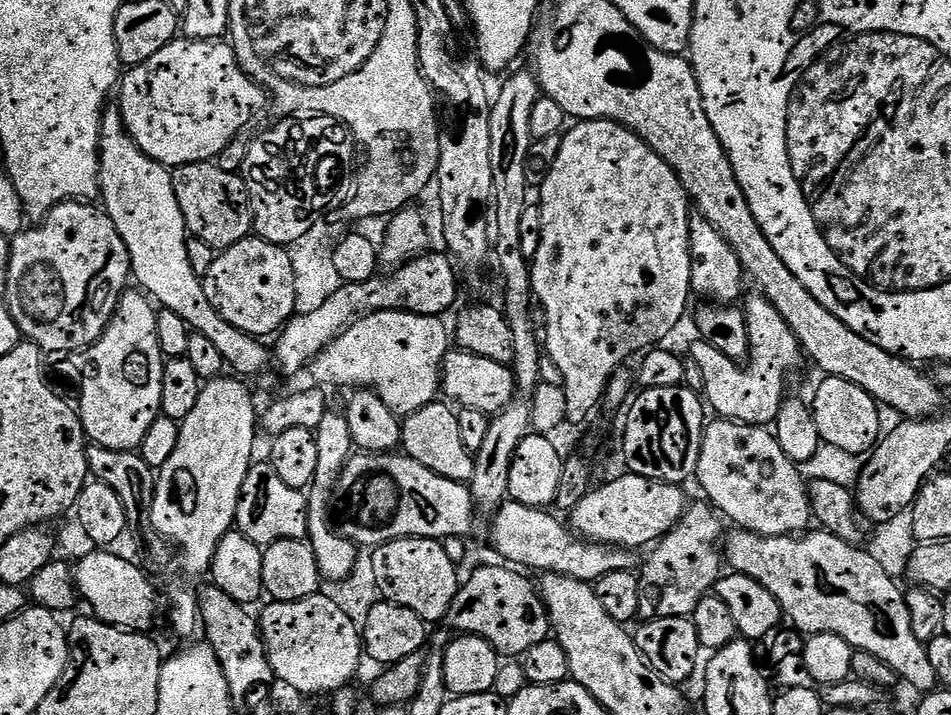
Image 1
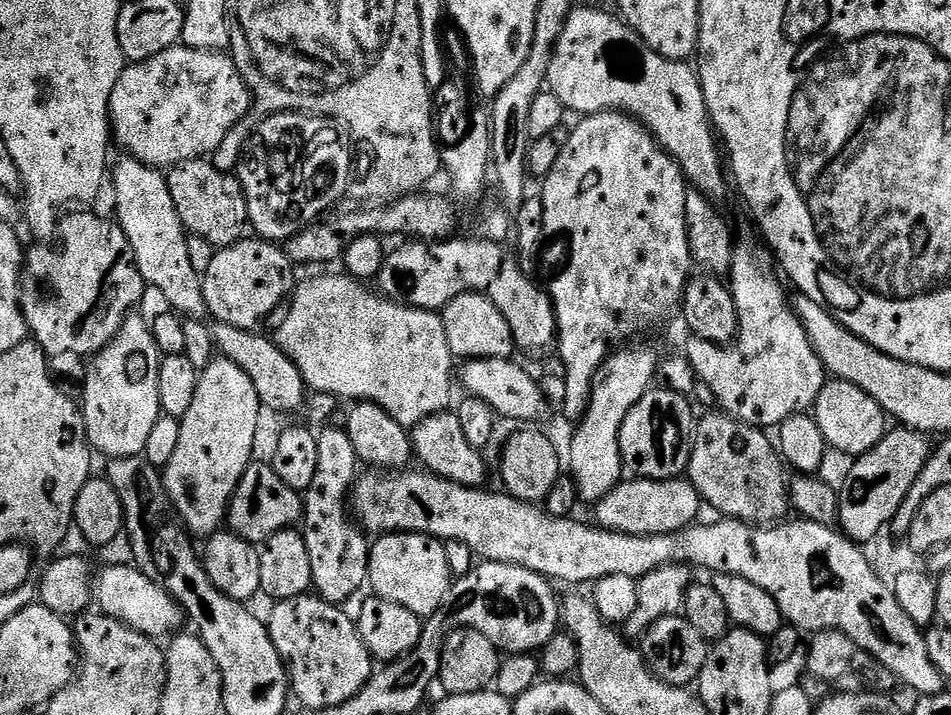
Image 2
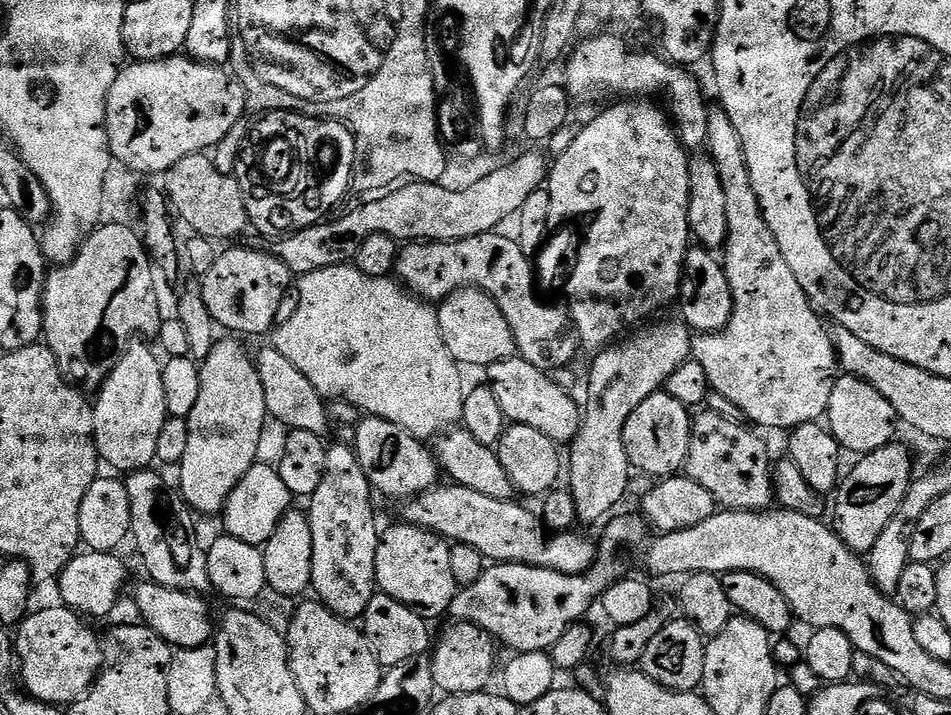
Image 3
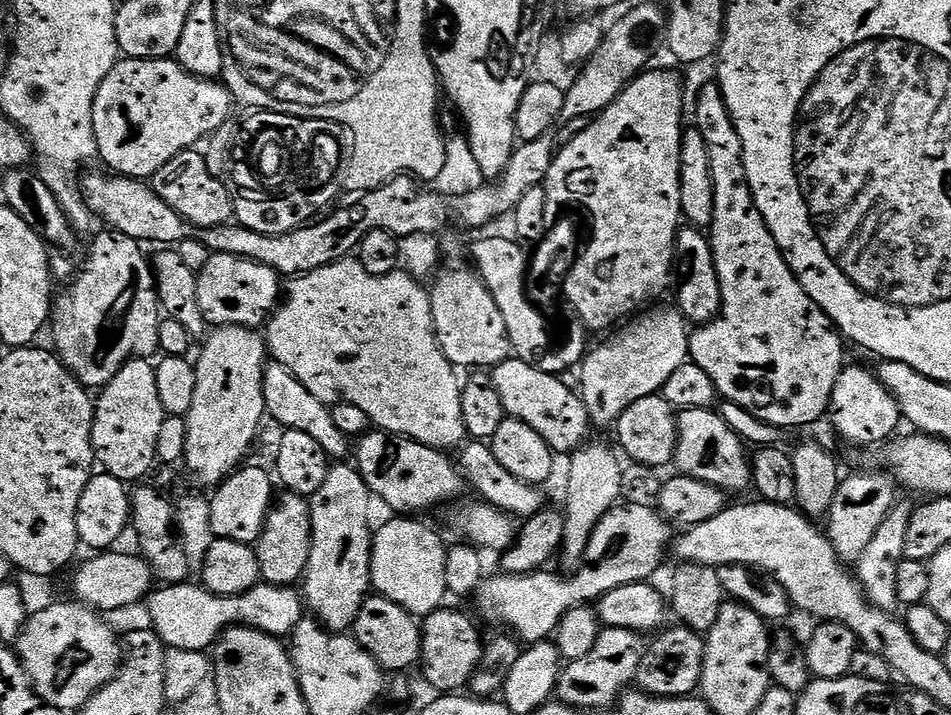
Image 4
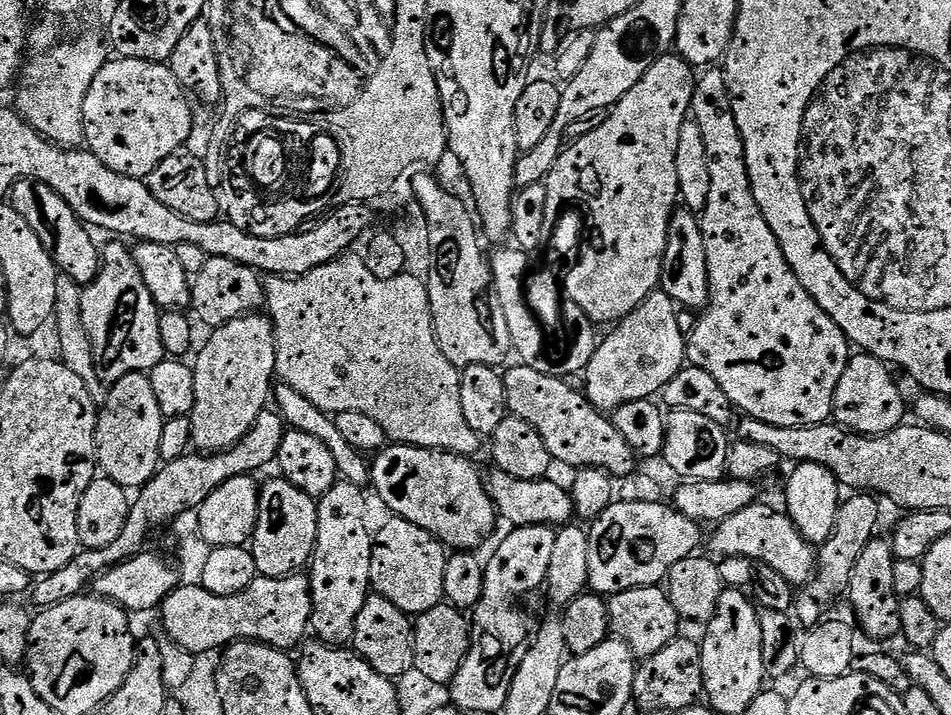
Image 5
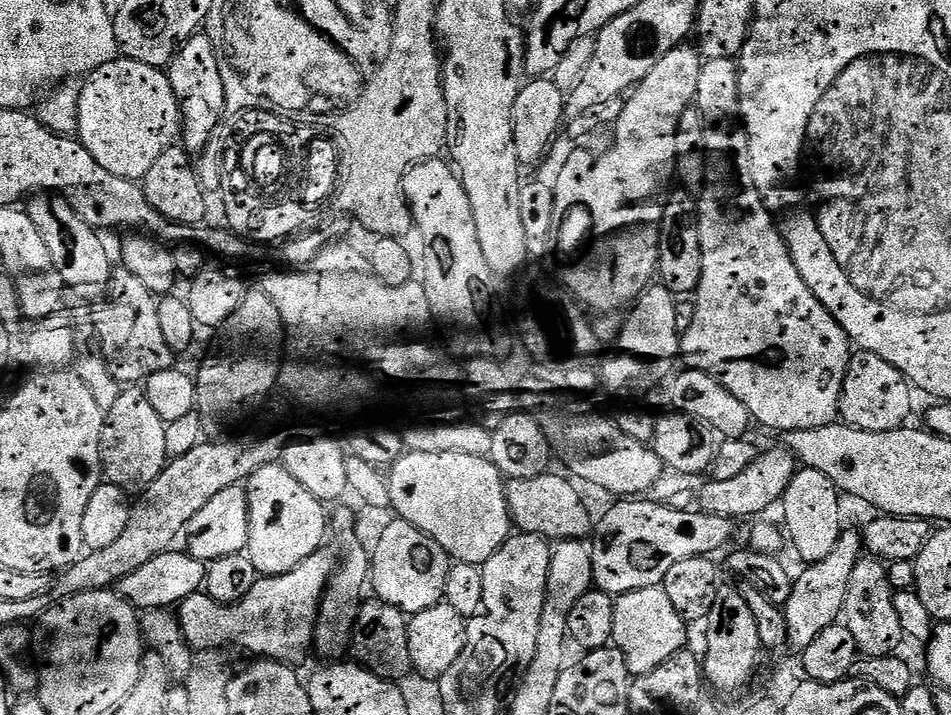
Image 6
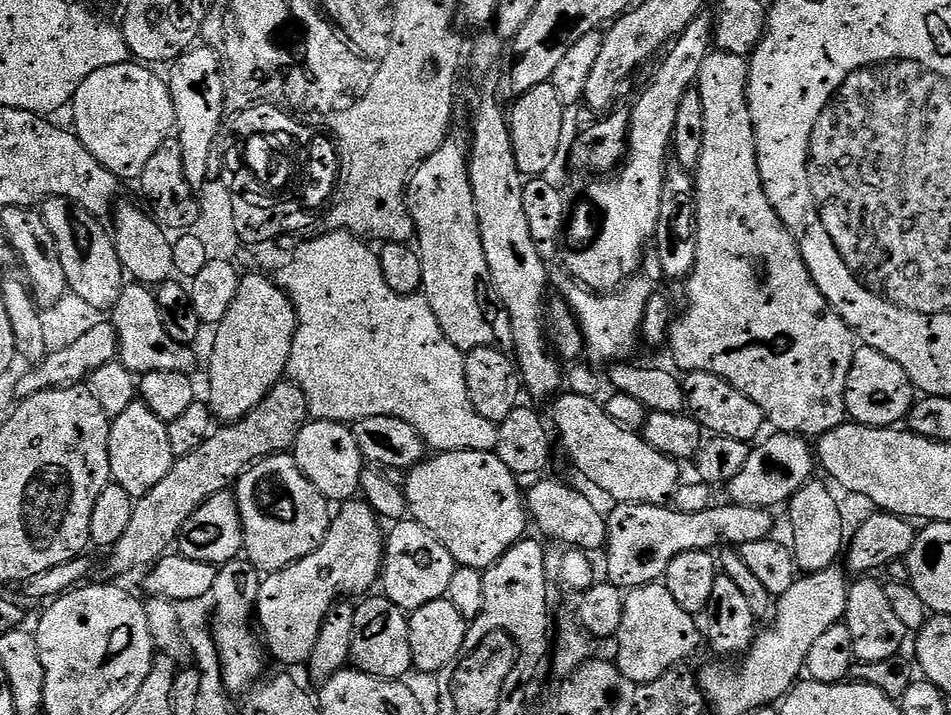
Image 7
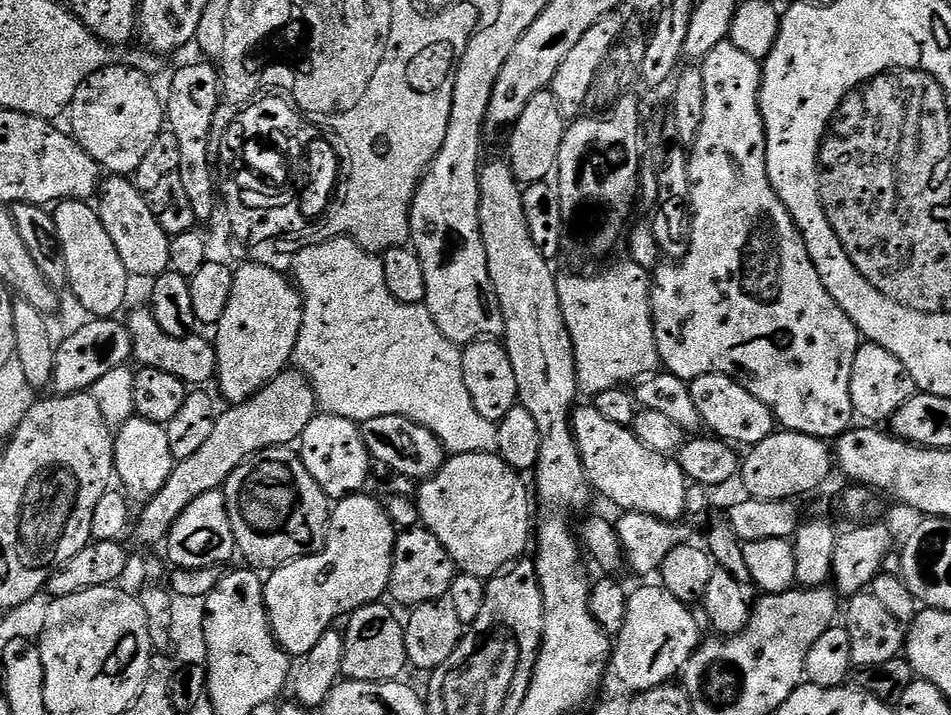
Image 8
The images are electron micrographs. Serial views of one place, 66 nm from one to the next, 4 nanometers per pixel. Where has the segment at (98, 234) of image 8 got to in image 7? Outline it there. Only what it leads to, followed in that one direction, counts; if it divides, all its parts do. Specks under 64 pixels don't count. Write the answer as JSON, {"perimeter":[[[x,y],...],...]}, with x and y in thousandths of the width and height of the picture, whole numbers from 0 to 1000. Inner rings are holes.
{"perimeter":[[[53,274],[44,285],[44,301],[57,338],[61,344],[61,361],[65,361],[65,378],[69,378],[69,394],[74,408],[86,417],[91,427],[102,429],[107,438],[121,431],[132,401],[132,382],[122,354],[122,337],[108,319],[102,303],[96,302],[86,288],[74,277]]]}

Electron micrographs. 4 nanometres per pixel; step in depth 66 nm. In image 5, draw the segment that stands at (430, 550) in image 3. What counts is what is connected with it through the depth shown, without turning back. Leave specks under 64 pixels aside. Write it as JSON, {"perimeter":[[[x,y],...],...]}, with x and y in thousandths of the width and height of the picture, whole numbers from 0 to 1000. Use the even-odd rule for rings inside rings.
{"perimeter":[[[420,724],[409,726],[409,733],[404,733],[394,745],[391,758],[391,779],[389,780],[389,808],[391,810],[390,827],[394,832],[406,836],[419,848],[419,853],[430,859],[441,859],[461,848],[467,839],[467,810],[469,808],[469,786],[472,773],[468,762],[458,751],[453,750],[444,736],[435,736],[435,730]]]}

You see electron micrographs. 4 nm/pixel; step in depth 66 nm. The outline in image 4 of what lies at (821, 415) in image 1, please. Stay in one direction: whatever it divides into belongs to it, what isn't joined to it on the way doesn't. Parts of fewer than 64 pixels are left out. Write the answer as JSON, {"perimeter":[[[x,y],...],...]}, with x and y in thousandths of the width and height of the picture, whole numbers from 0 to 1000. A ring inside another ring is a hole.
{"perimeter":[[[896,508],[883,519],[881,534],[877,534],[877,551],[873,557],[870,586],[875,587],[880,607],[896,621],[928,622],[943,608],[942,597],[948,593],[944,562],[936,545],[932,545],[922,522],[917,515],[903,515]]]}

